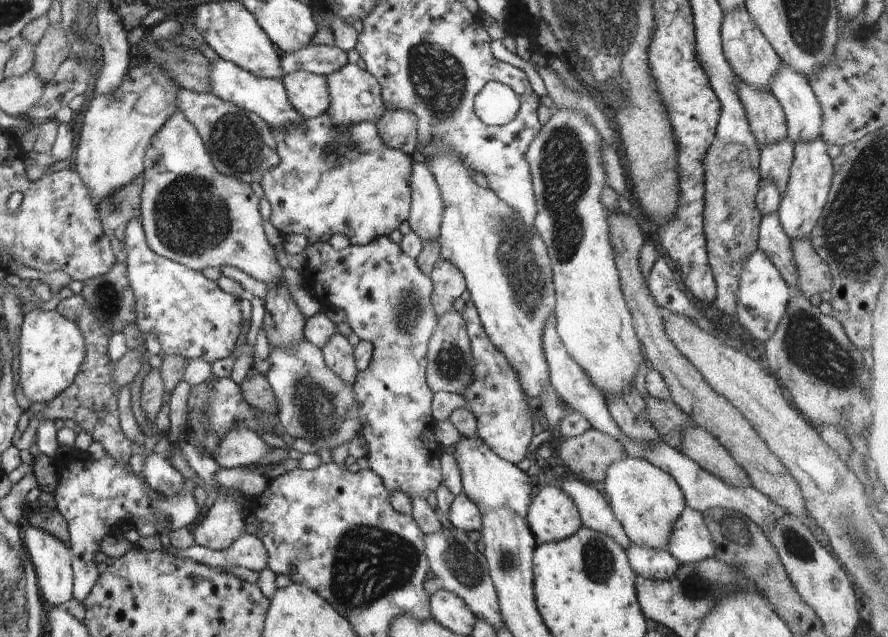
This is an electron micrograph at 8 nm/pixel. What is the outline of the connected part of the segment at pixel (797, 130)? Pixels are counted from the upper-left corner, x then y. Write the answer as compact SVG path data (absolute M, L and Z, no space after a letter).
M781 62L774 80L770 82L769 91L774 94L780 106L782 106L786 115L788 138L792 140L793 145L798 144L798 142L812 142L812 140L821 138L822 109L810 86L809 79L802 74L798 74L796 70L792 70L788 64Z

